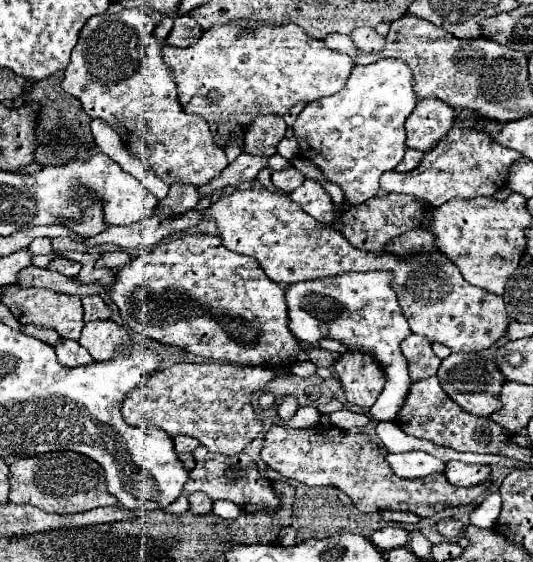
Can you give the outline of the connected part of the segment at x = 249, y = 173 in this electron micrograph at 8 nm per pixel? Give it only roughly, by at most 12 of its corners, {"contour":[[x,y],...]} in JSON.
{"contour":[[242,152],[220,178],[200,186],[202,196],[250,182],[268,156]]}

